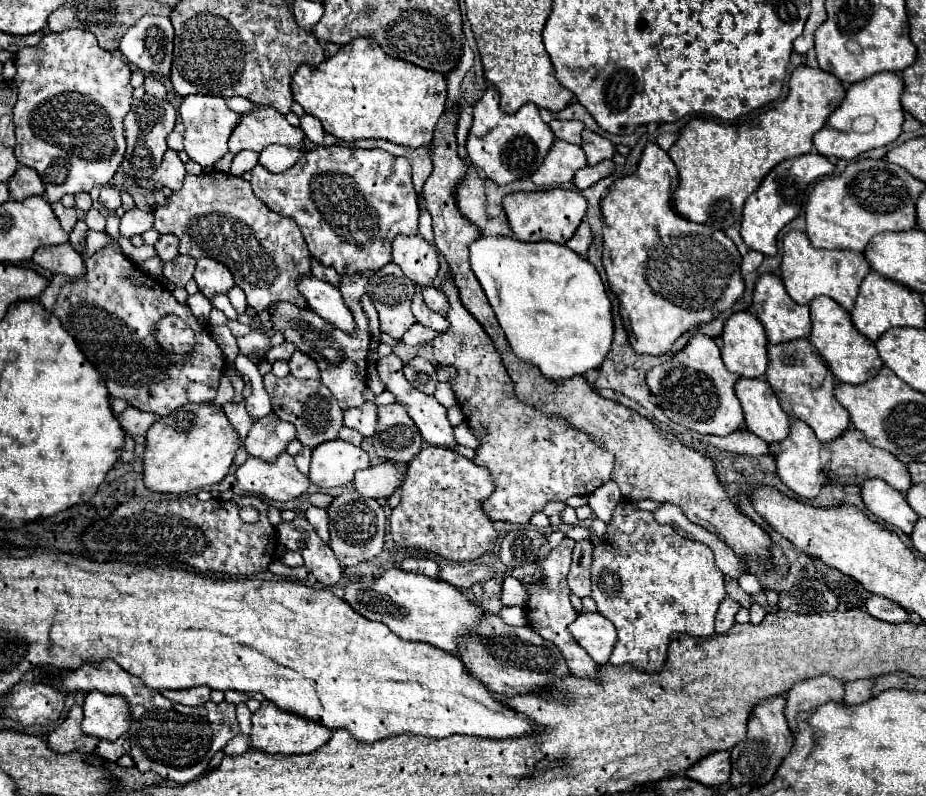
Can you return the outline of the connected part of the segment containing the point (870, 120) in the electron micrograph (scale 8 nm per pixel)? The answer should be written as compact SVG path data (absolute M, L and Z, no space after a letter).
M879 72L851 84L845 92L841 106L827 118L827 124L819 132L815 132L815 150L823 156L855 160L867 150L895 142L901 134L901 124L905 120L905 112L901 108L901 90L903 80L895 72Z

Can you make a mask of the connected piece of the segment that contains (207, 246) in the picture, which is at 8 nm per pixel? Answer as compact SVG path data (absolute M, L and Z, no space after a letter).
M205 172L199 176L187 174L183 188L167 198L165 206L155 210L153 228L159 234L173 234L179 238L179 254L197 258L213 258L225 264L255 312L263 312L273 302L295 302L305 308L307 302L295 286L295 278L311 274L309 250L303 242L301 230L291 218L269 210L255 198L247 180L223 174Z

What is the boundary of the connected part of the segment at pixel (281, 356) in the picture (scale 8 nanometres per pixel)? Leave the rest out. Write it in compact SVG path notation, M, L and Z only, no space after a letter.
M283 342L281 346L275 346L275 348L267 350L267 354L265 354L265 360L267 360L267 362L271 362L271 364L273 364L275 360L289 360L293 352L295 352L295 346L291 346L291 344Z

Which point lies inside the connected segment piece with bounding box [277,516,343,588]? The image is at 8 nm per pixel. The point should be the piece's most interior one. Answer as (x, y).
(297, 535)

